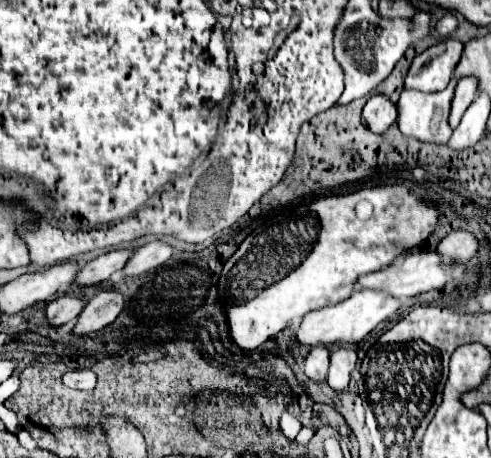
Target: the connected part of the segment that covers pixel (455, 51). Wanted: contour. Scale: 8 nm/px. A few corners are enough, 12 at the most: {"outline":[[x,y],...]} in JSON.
{"outline":[[446,38],[412,60],[404,88],[444,90],[462,42]]}

